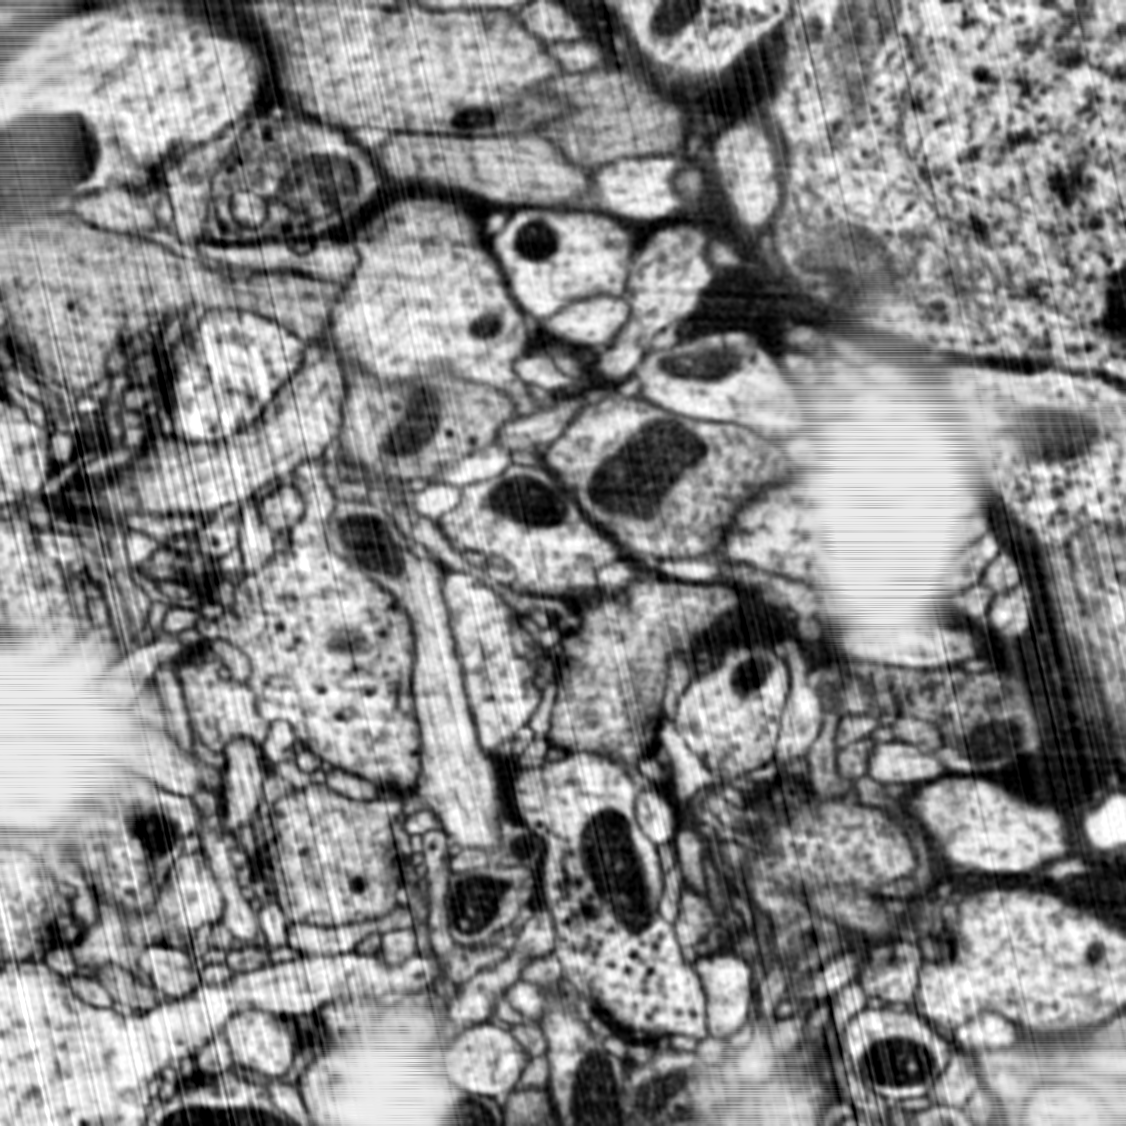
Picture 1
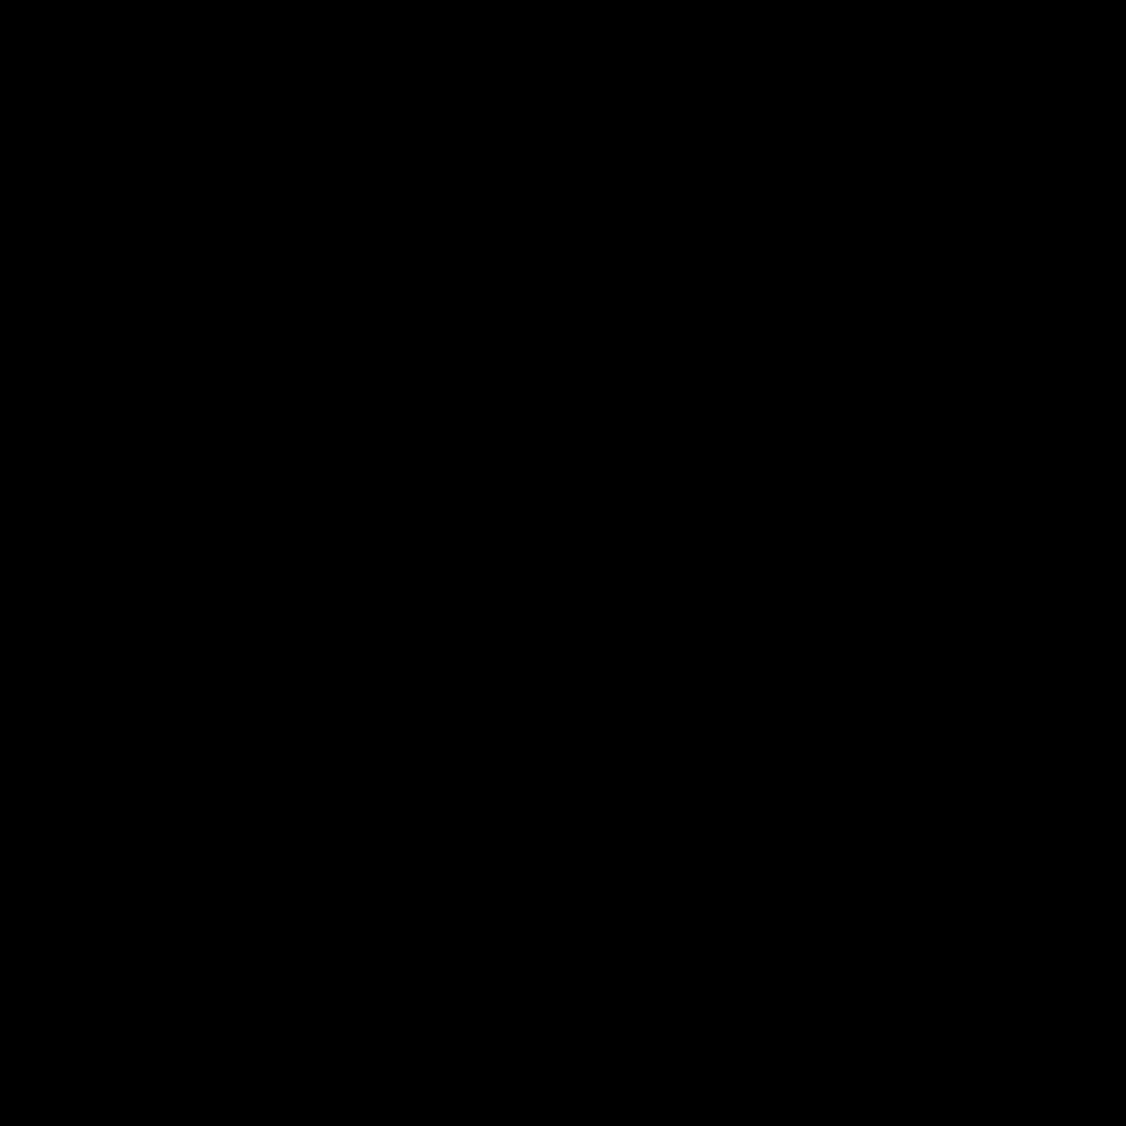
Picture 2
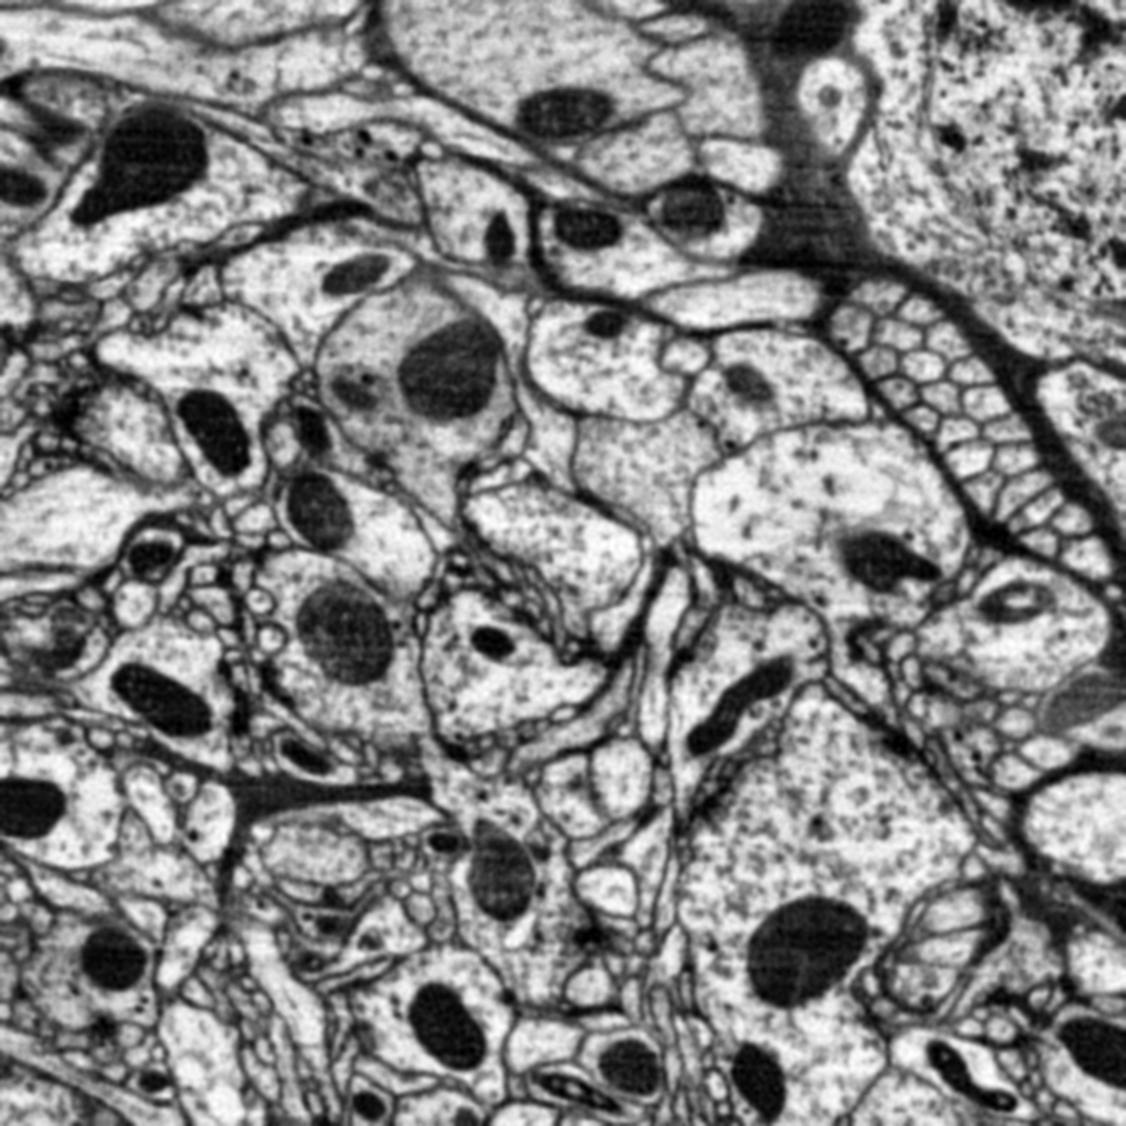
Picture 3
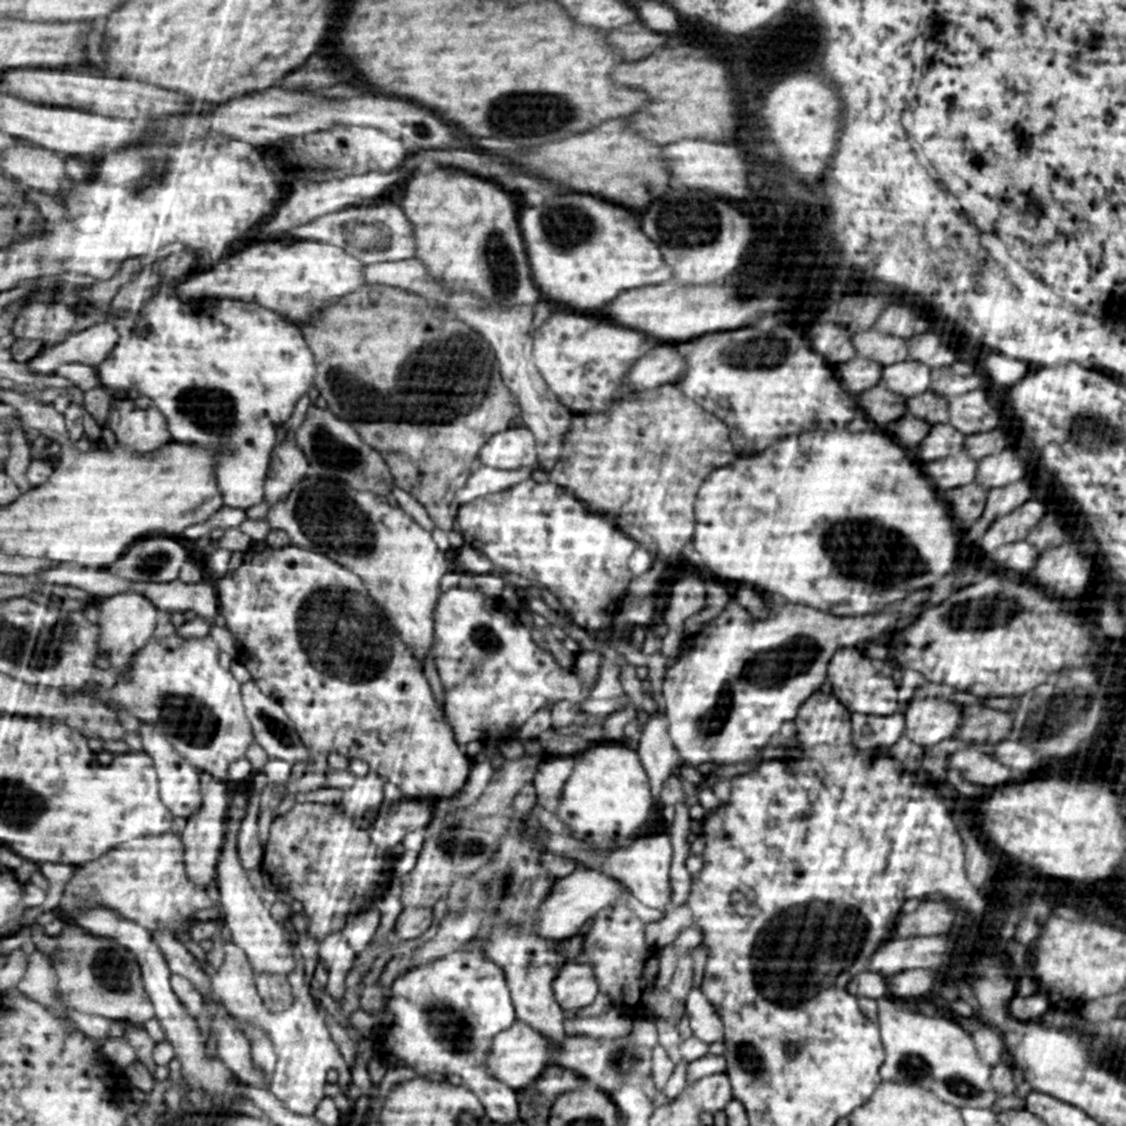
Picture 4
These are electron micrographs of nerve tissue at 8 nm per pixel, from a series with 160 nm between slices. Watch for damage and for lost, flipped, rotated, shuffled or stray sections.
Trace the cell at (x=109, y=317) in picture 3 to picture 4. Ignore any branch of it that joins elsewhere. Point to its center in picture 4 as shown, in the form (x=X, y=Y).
(x=94, y=346)

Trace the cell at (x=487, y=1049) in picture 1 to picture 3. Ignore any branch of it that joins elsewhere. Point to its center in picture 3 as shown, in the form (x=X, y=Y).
(x=535, y=1041)

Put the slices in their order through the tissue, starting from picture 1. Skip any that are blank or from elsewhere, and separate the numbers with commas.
1, 4, 3

